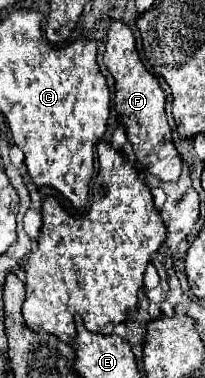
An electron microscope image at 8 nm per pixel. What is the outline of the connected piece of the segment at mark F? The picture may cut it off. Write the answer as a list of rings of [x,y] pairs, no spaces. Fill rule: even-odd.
[[[113,22],[107,34],[107,50],[103,58],[107,70],[115,78],[115,110],[119,124],[125,126],[127,138],[133,146],[133,152],[141,166],[149,170],[161,182],[175,182],[181,176],[181,158],[173,146],[171,128],[165,116],[165,92],[159,86],[157,78],[147,72],[139,52],[135,48],[133,32],[123,22]]]

